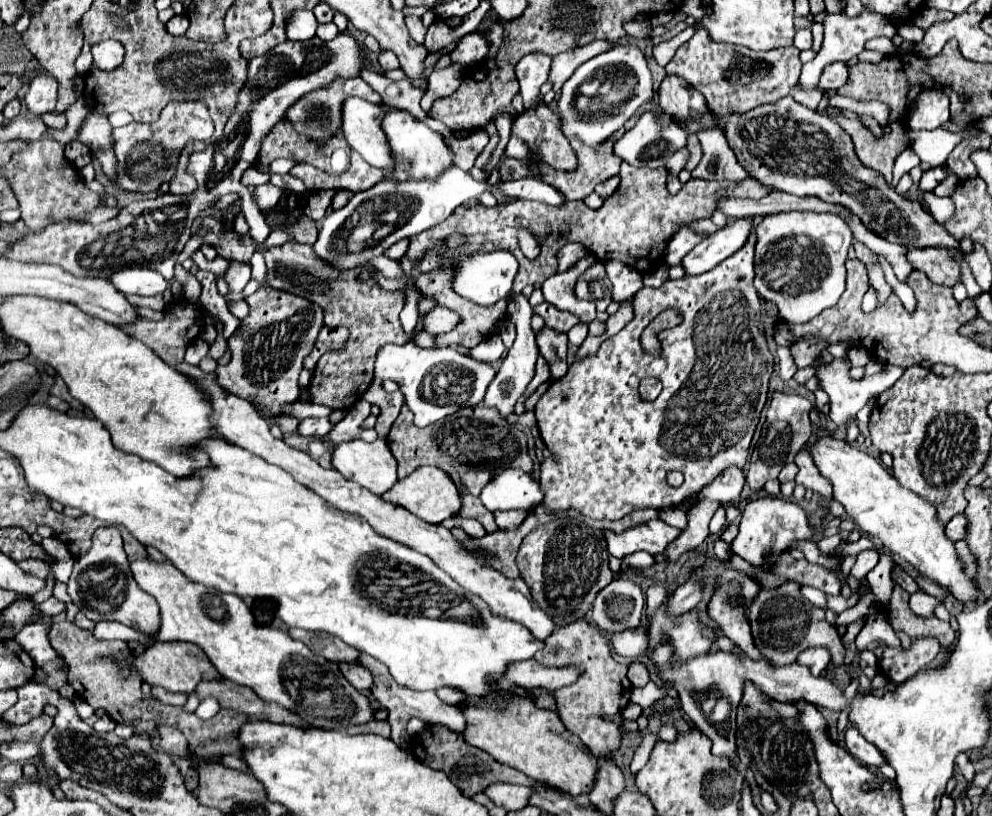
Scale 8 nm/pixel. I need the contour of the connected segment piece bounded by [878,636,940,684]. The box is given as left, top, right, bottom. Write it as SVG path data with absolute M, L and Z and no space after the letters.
M912 638L912 644L908 650L900 648L890 648L884 646L882 656L878 658L878 668L882 674L892 680L894 684L902 684L902 680L910 678L924 666L928 666L936 654L940 652L940 642L938 638Z

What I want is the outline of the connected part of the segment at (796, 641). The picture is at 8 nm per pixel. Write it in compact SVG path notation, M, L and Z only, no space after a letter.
M784 582L776 588L760 588L760 592L754 596L754 602L748 606L746 616L752 626L756 648L766 660L770 660L776 666L794 662L802 650L812 646L826 646L832 654L832 662L836 666L844 664L846 650L842 648L838 630L826 620L822 608L810 604L808 600L804 602L798 582Z

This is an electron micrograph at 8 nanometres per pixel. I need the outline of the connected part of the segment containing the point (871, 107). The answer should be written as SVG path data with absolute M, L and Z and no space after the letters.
M834 94L829 97L829 105L840 108L840 110L848 110L848 112L856 112L856 114L870 114L874 116L882 126L888 126L888 118L890 118L890 108L884 102L860 102L860 100L852 100L852 98L844 98L844 96Z

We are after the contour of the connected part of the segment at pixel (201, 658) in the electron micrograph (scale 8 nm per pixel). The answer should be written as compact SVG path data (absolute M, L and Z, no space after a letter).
M156 642L148 646L142 656L134 656L132 666L142 674L144 682L148 682L150 686L164 686L170 692L190 694L200 680L222 678L212 662L208 662L208 656L202 652L202 648L190 642Z

